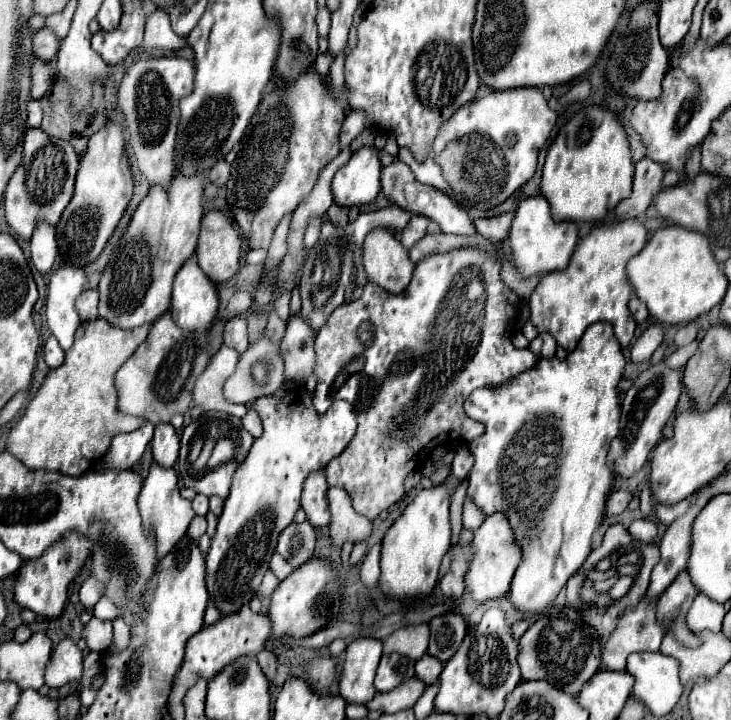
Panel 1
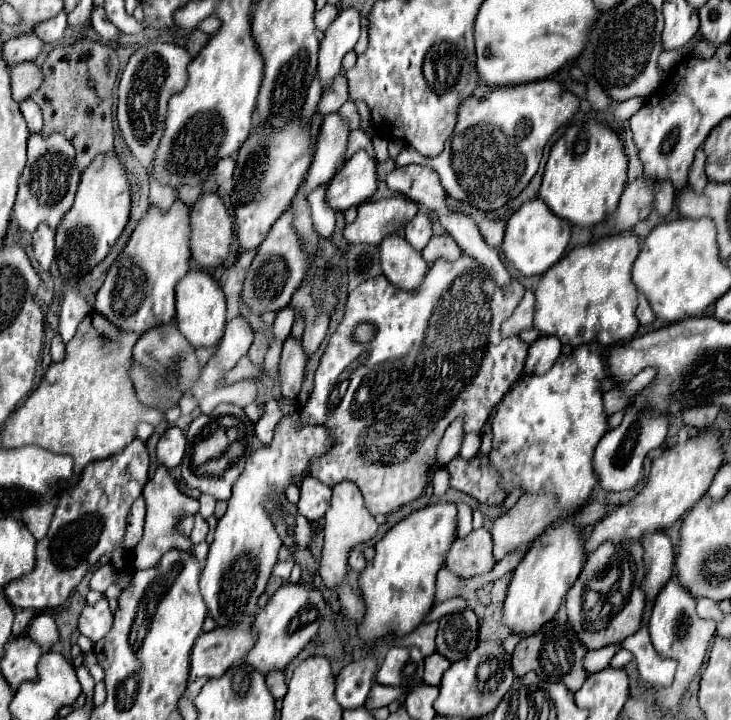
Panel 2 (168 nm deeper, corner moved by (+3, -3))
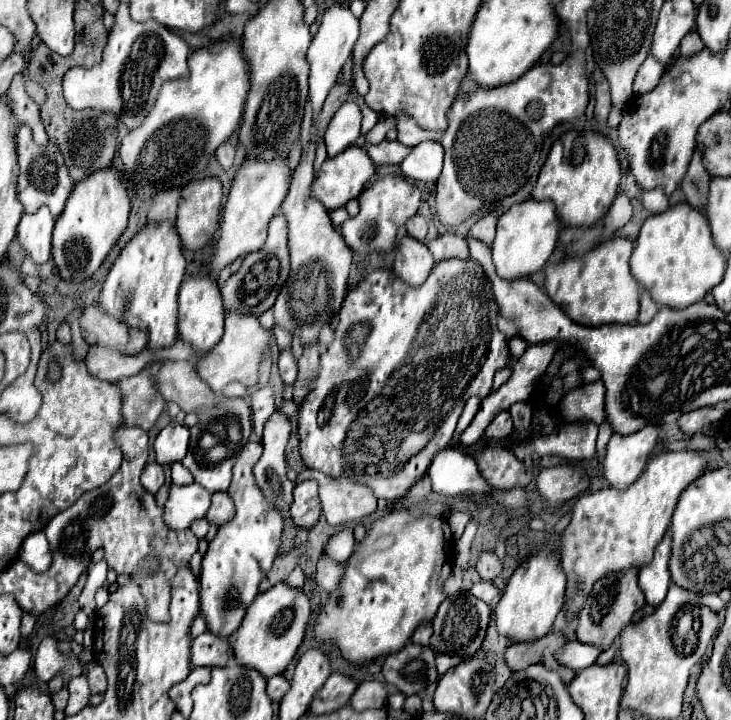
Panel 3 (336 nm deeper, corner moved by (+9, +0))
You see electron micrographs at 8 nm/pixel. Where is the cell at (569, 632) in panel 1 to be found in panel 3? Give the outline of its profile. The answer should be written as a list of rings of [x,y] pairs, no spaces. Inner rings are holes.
[[[551,631],[549,635],[533,641],[533,643],[511,643],[503,655],[505,663],[509,665],[511,671],[521,671],[533,663],[541,663],[547,669],[553,669],[561,675],[565,683],[569,683],[575,677],[575,671],[569,667],[563,667],[555,661],[553,653],[565,645],[565,639],[561,633]]]

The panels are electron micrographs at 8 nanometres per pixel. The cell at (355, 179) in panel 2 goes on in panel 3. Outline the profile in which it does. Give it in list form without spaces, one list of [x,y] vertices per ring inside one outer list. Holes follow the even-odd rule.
[[[351,145],[345,151],[341,151],[341,155],[333,157],[333,159],[331,157],[325,159],[325,163],[319,169],[319,173],[315,175],[315,181],[313,181],[313,187],[311,187],[311,195],[315,199],[319,199],[329,211],[345,207],[347,201],[355,199],[363,191],[367,181],[373,177],[373,171],[375,171],[375,165],[373,165],[371,157],[367,155],[367,151],[357,147],[357,145]]]

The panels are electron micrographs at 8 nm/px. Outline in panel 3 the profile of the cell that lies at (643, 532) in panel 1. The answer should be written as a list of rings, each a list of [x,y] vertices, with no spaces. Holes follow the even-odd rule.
[[[667,533],[655,547],[655,557],[649,565],[639,569],[639,587],[645,591],[645,599],[651,605],[659,605],[669,589],[669,555],[671,555],[671,533]]]

